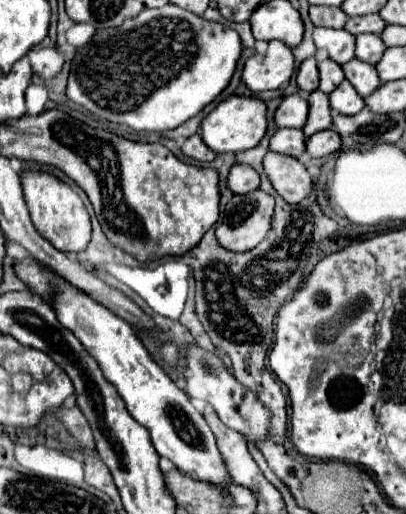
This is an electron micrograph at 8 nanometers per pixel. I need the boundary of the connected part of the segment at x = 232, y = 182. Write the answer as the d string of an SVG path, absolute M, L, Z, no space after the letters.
M234 165L230 169L230 173L228 173L226 187L234 195L244 195L248 191L258 189L258 183L260 183L260 177L258 177L258 173L252 167L248 167L248 165Z

